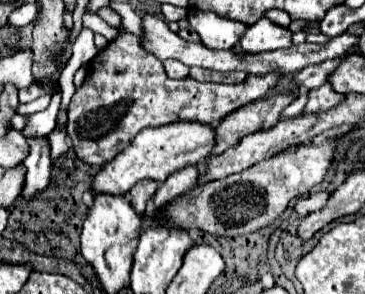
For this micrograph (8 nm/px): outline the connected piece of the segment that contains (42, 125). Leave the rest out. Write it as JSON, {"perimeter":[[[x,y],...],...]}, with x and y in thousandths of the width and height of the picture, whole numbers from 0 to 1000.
{"perimeter":[[[151,310],[140,323],[140,357],[112,378],[112,384],[90,384],[79,398],[79,418],[63,446],[63,459],[79,459],[79,452],[101,452],[101,459],[134,459],[151,425],[156,425],[156,384],[162,384],[162,357],[167,357],[167,310]]]}

